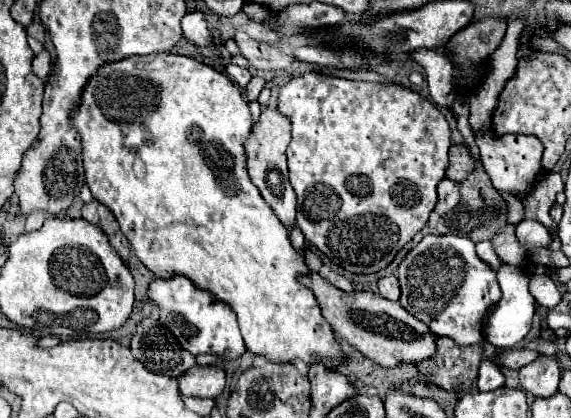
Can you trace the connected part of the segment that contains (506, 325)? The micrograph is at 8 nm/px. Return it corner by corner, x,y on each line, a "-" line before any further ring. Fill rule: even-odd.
501,264
501,268
497,270
497,280
499,280
499,286
503,290
503,296
501,300
493,306
489,318
487,318
487,324
485,324
485,340
491,342
493,346
499,346
499,348
511,348
515,344
519,344
531,330
531,324
533,324
533,314
535,314
535,298
529,294
529,278
527,274
517,268
517,266
511,266
511,264

